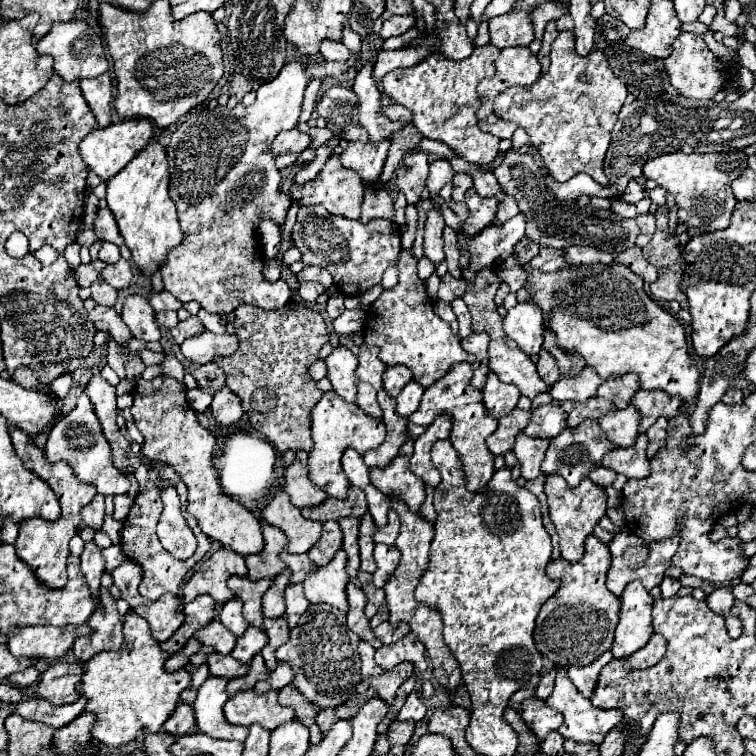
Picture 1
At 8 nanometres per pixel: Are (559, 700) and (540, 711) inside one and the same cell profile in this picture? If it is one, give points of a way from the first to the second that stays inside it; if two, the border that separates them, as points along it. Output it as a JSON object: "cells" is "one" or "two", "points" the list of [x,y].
{"cells":"two","points":[[545,700],[550,708],[561,712],[561,715],[563,715],[563,722],[558,731]]}

